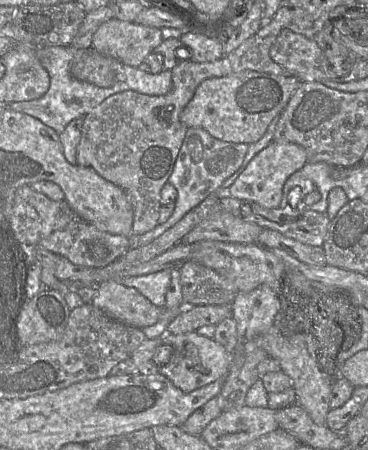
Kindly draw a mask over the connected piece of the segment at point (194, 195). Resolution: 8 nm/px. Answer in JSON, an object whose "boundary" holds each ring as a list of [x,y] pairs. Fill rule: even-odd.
{"boundary":[[[200,127],[188,128],[173,171],[168,179],[168,182],[177,190],[174,211],[165,223],[158,224],[153,230],[140,236],[130,237],[132,247],[149,244],[174,226],[208,195],[214,192],[221,192],[223,182],[233,175],[242,165],[248,151],[248,146],[249,144],[246,143],[231,143],[218,140]]]}

